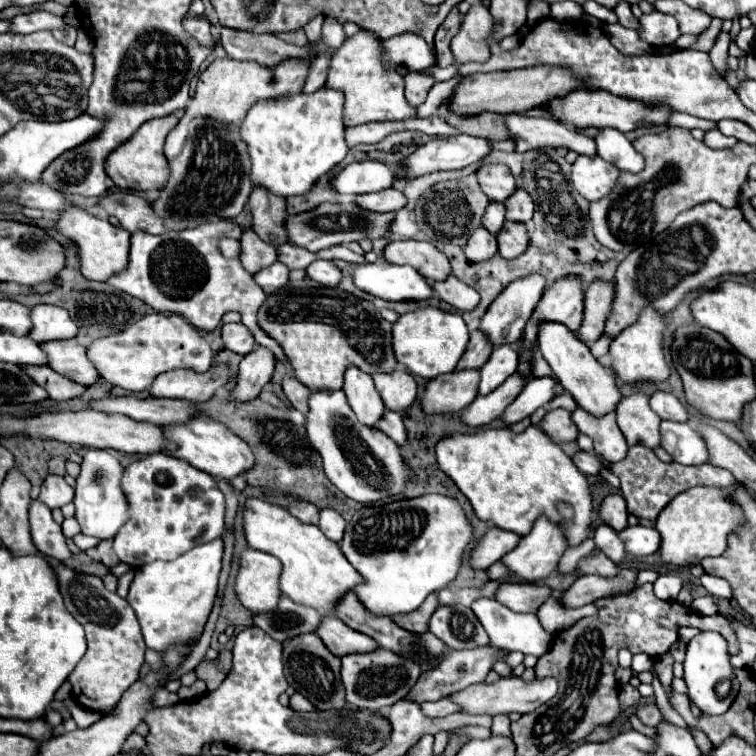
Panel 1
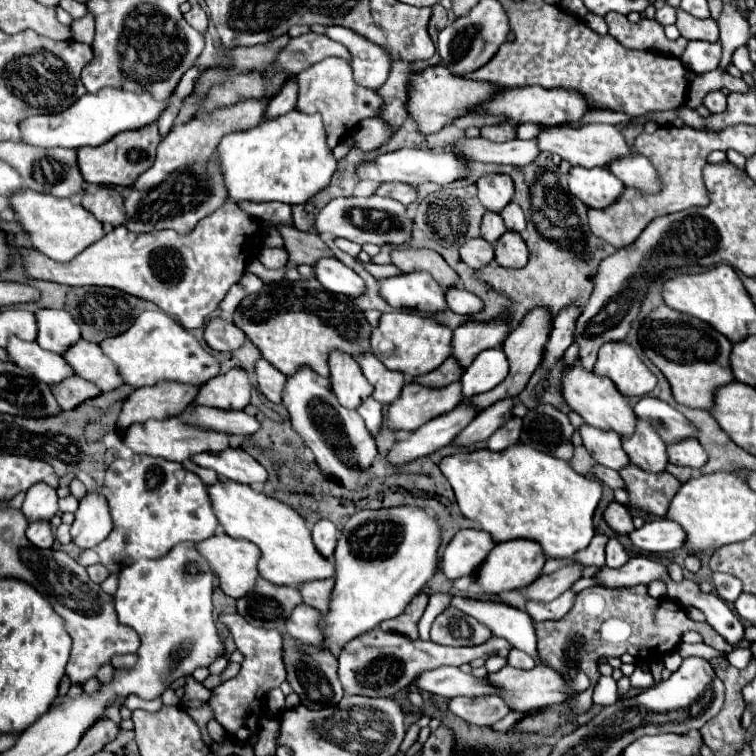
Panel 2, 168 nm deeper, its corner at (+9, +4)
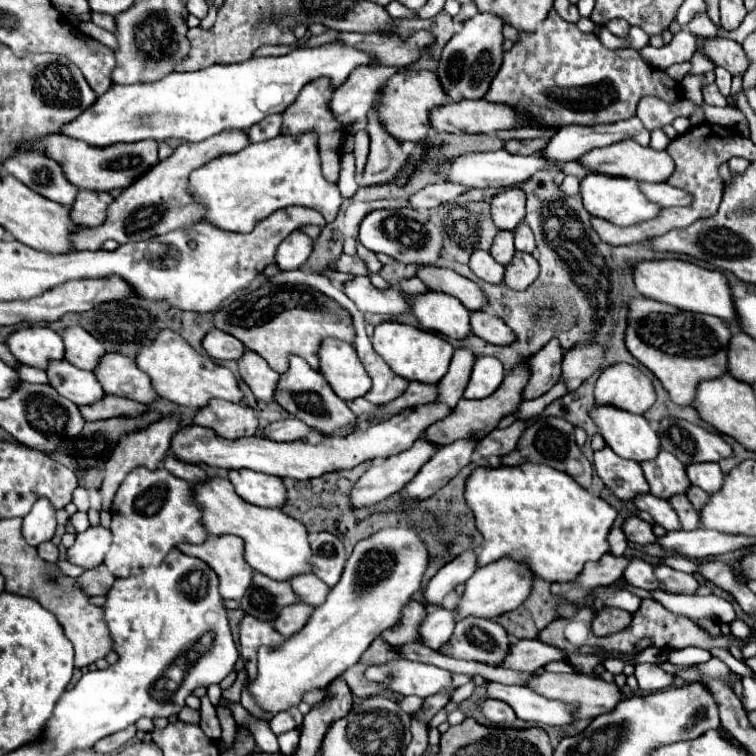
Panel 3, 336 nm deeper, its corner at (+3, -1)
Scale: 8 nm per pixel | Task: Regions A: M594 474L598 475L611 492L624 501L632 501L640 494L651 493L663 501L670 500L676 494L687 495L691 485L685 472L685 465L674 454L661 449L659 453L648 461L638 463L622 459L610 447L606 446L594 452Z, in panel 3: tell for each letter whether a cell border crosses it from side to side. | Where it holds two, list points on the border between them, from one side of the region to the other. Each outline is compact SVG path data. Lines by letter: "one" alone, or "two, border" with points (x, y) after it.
A: two, border (640, 463), (639, 466), (650, 492)

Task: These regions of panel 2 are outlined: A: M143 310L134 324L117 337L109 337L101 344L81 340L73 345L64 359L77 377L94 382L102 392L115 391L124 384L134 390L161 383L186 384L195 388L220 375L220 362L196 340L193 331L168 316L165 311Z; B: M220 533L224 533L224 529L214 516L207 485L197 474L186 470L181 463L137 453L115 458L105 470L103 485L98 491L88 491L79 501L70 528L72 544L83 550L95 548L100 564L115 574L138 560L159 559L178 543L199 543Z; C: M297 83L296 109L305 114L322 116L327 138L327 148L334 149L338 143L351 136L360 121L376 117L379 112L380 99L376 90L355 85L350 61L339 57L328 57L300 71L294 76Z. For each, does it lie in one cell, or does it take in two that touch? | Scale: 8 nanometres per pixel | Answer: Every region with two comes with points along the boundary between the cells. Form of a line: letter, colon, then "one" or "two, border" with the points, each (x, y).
A: two, border (101, 344), (101, 350), (117, 367), (125, 383)
B: two, border (97, 491), (105, 499), (112, 521), (112, 528), (95, 548)
C: one

